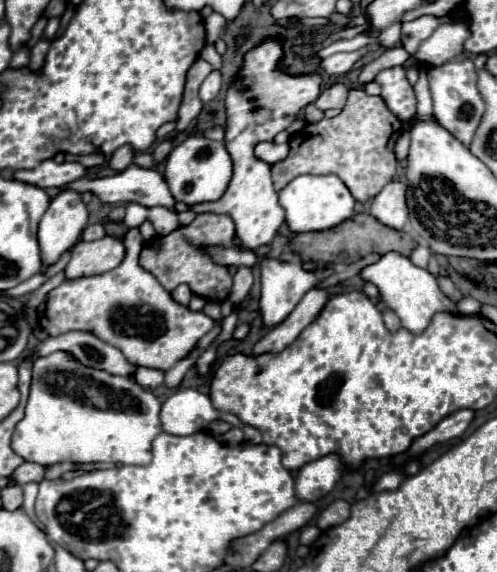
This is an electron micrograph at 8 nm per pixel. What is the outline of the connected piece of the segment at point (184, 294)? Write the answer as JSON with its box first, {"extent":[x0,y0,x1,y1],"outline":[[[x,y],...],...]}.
{"extent":[171,284,193,306],"outline":[[[179,284],[179,286],[171,292],[171,296],[173,296],[179,304],[187,306],[187,304],[189,304],[189,300],[191,300],[191,296],[193,296],[193,292],[189,290],[189,286],[187,286],[187,284]]]}

